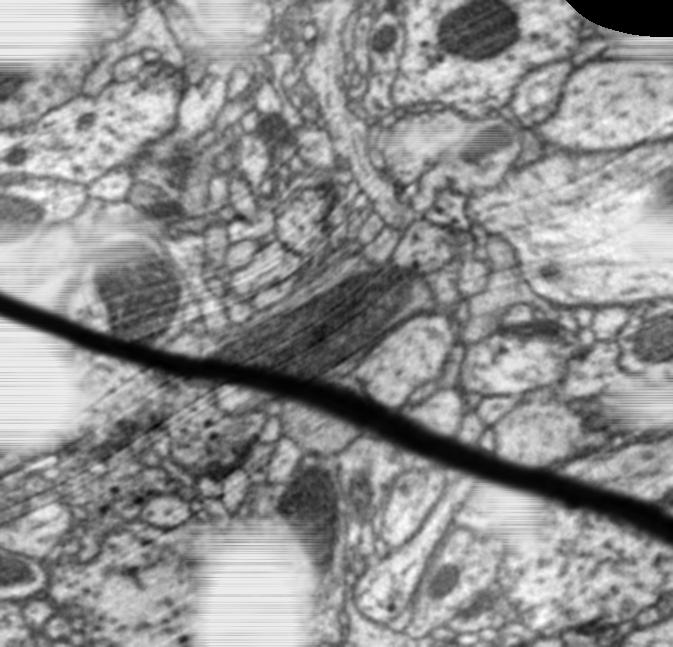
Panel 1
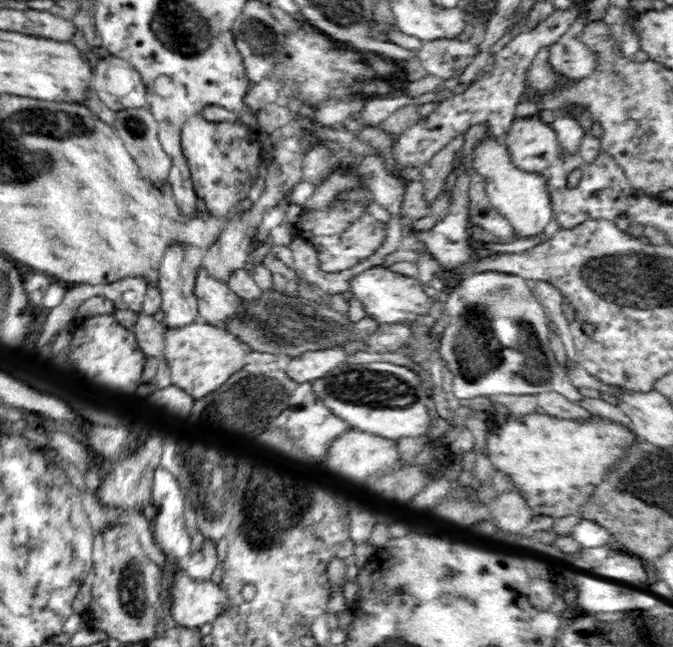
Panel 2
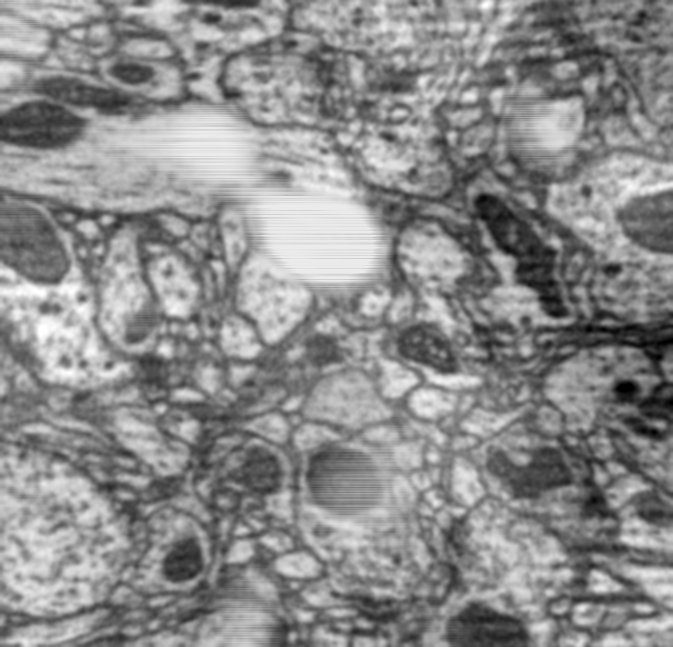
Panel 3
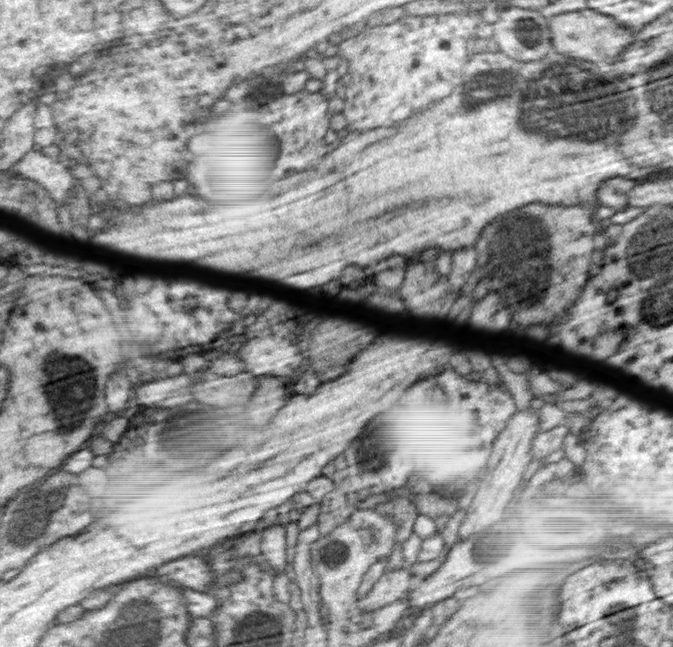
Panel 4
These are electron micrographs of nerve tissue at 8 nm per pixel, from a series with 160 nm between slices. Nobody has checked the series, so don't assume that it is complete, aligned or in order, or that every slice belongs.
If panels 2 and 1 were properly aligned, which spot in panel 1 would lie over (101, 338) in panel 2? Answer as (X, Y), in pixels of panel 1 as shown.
(510, 341)

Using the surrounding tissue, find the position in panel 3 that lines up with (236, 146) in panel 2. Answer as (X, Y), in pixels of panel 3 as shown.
(291, 80)

